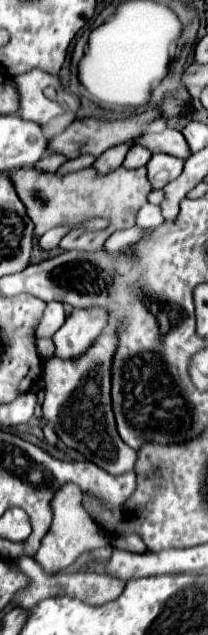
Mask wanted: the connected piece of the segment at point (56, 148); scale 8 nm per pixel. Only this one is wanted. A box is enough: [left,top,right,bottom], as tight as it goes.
[47,110,159,158]

